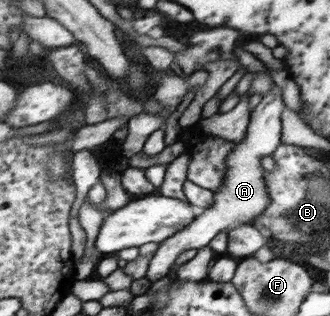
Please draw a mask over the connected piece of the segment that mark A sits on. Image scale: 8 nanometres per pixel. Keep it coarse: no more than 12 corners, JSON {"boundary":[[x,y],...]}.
{"boundary":[[282,89],[252,110],[214,204],[158,247],[145,279],[262,215],[262,159],[283,143]]}

